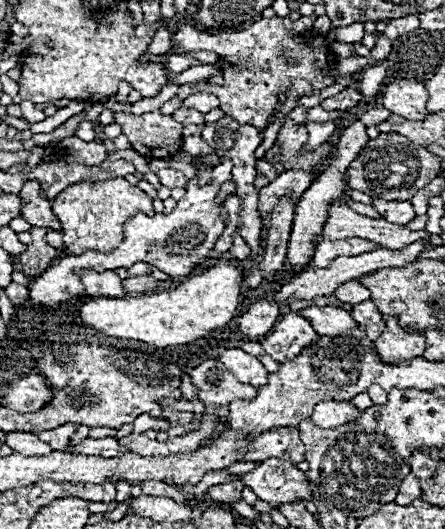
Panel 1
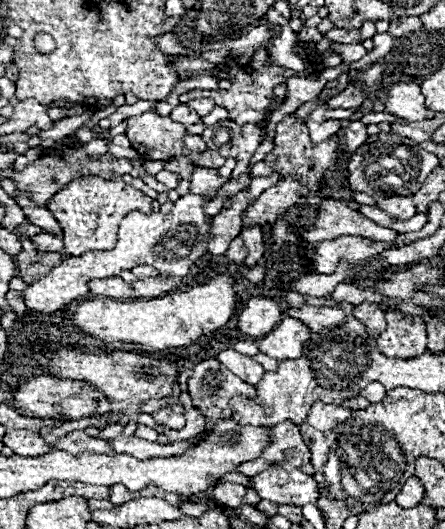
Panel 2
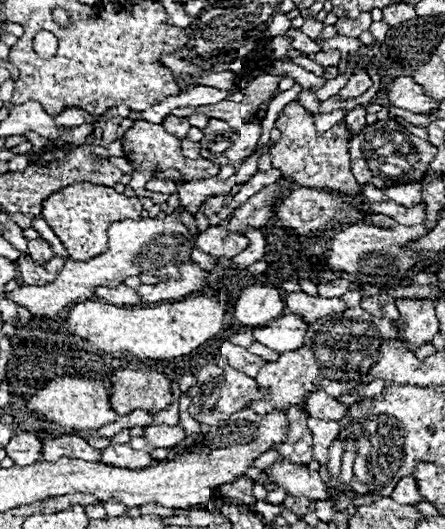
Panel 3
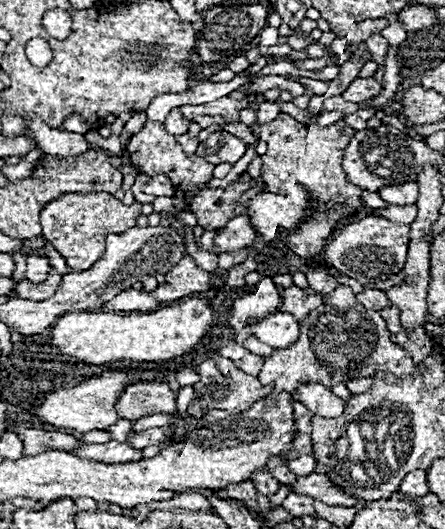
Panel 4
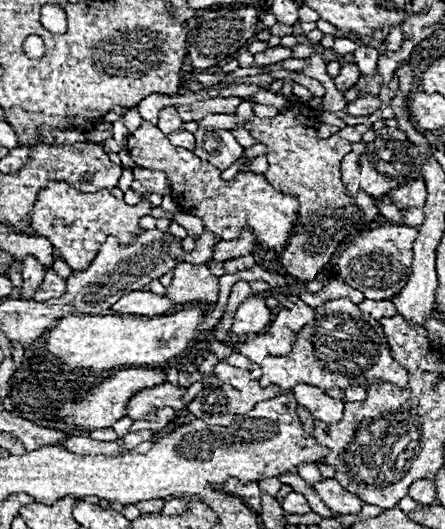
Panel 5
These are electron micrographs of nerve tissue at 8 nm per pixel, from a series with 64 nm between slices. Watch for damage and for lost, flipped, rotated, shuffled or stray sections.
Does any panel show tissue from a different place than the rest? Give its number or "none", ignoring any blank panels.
none

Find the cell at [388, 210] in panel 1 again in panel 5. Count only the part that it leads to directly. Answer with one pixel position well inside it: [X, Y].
[414, 195]

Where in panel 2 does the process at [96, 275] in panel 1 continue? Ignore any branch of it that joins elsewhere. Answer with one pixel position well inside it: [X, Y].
[113, 288]

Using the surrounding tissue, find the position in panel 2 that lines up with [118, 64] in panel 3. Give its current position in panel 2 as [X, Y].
[121, 56]

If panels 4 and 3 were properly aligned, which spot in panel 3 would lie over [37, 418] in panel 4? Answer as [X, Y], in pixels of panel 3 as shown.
[47, 416]

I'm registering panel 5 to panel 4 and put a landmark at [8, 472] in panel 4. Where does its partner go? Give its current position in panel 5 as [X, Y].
[15, 469]

